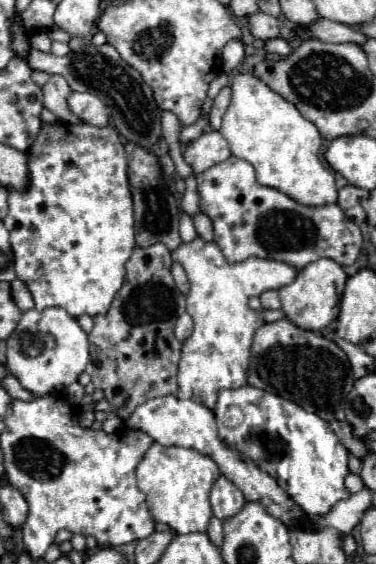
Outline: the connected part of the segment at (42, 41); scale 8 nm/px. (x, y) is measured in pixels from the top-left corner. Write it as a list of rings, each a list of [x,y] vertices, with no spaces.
[[[35,32],[35,34],[31,34],[29,44],[31,44],[31,48],[37,48],[41,52],[49,52],[51,50],[51,40],[49,40],[47,32]]]

